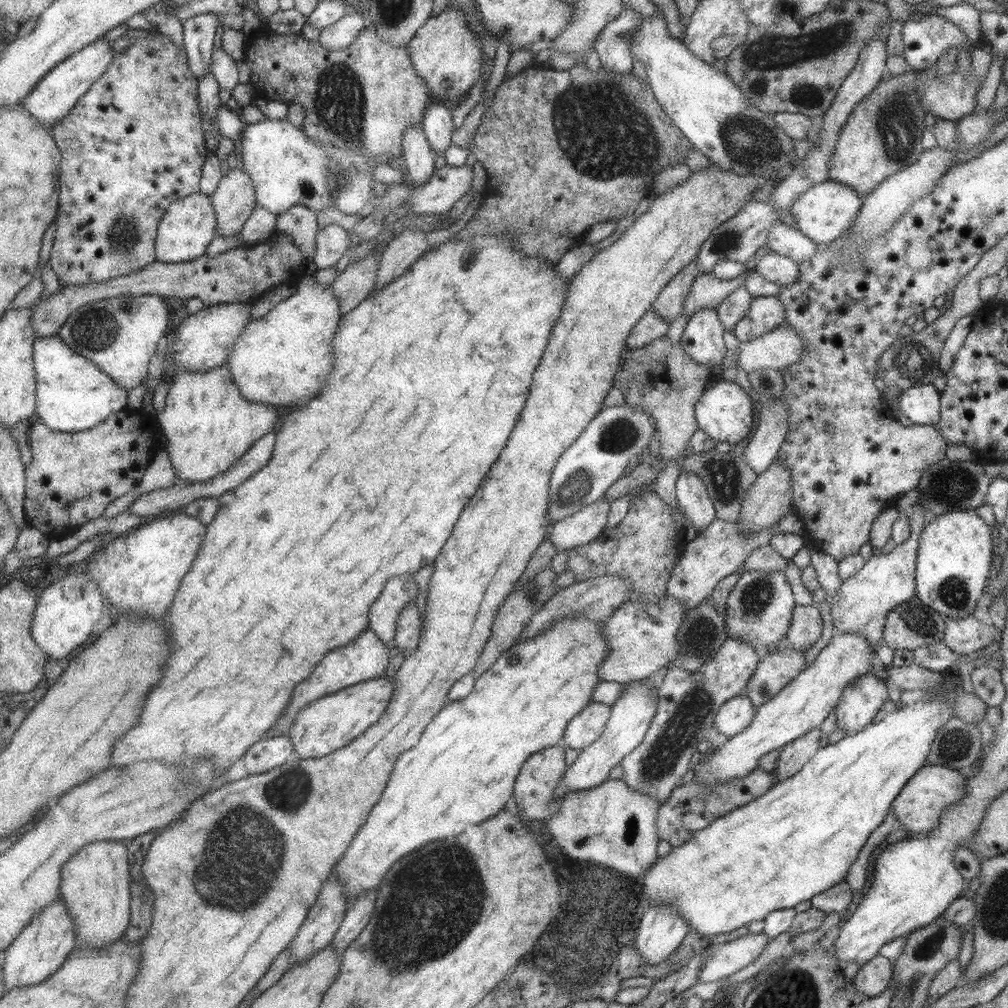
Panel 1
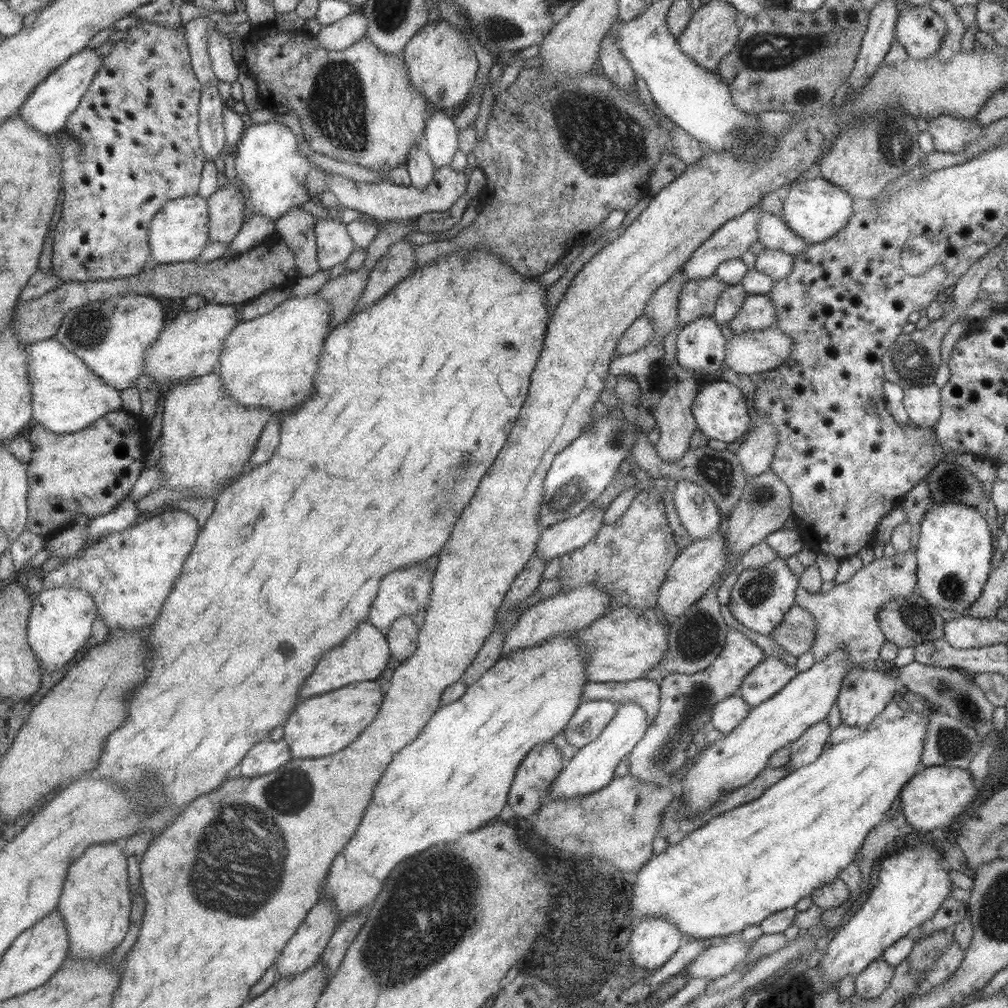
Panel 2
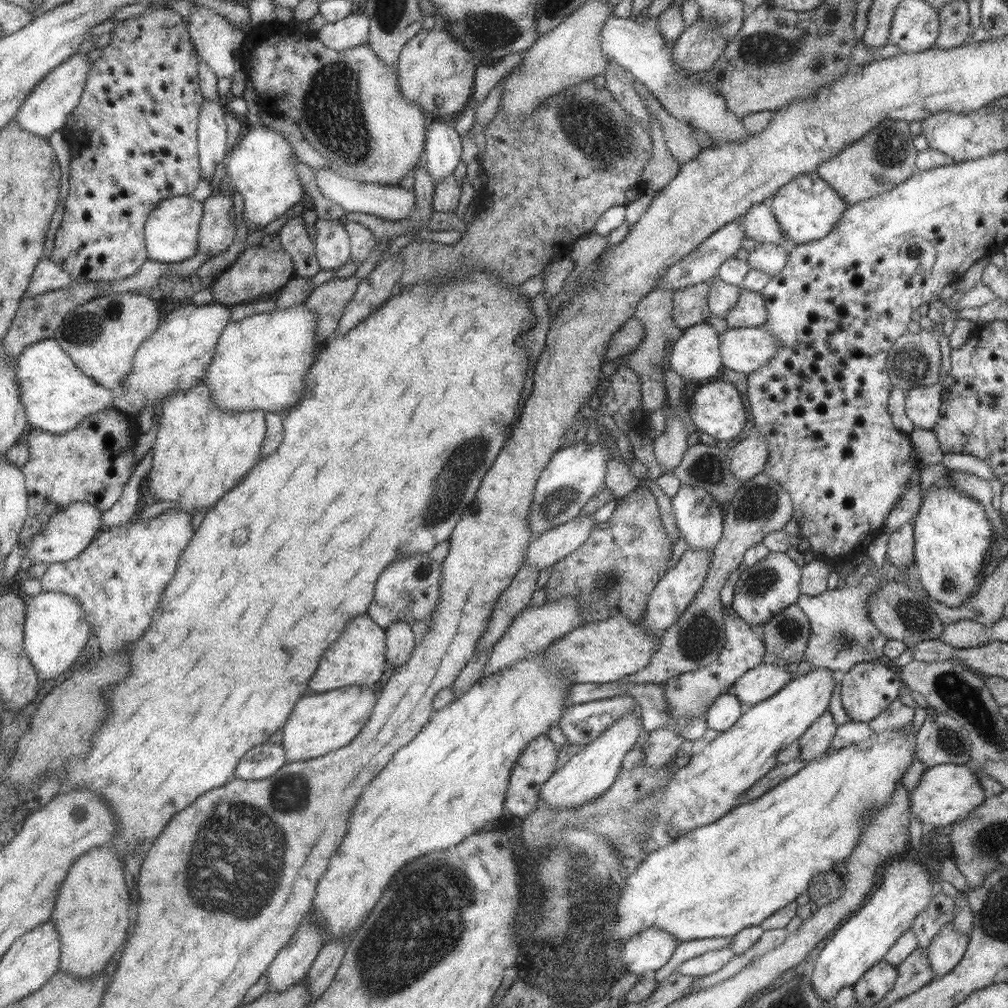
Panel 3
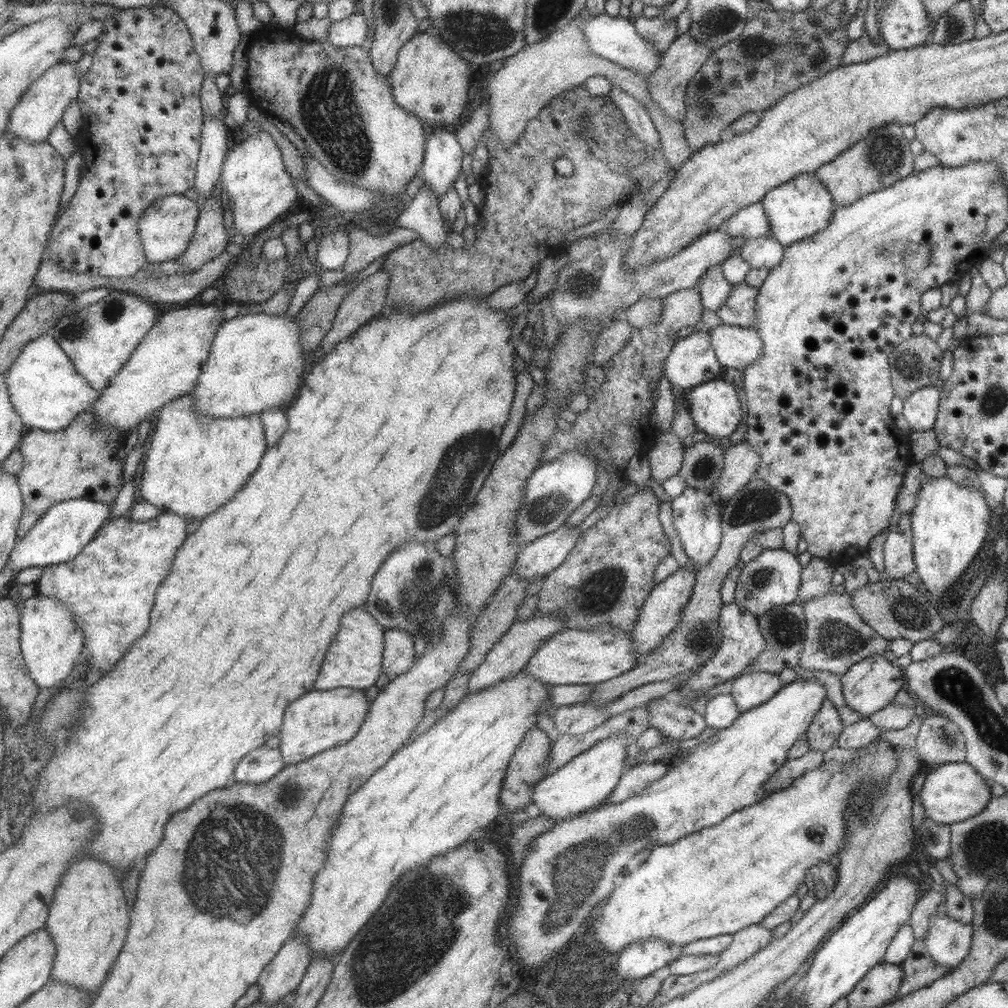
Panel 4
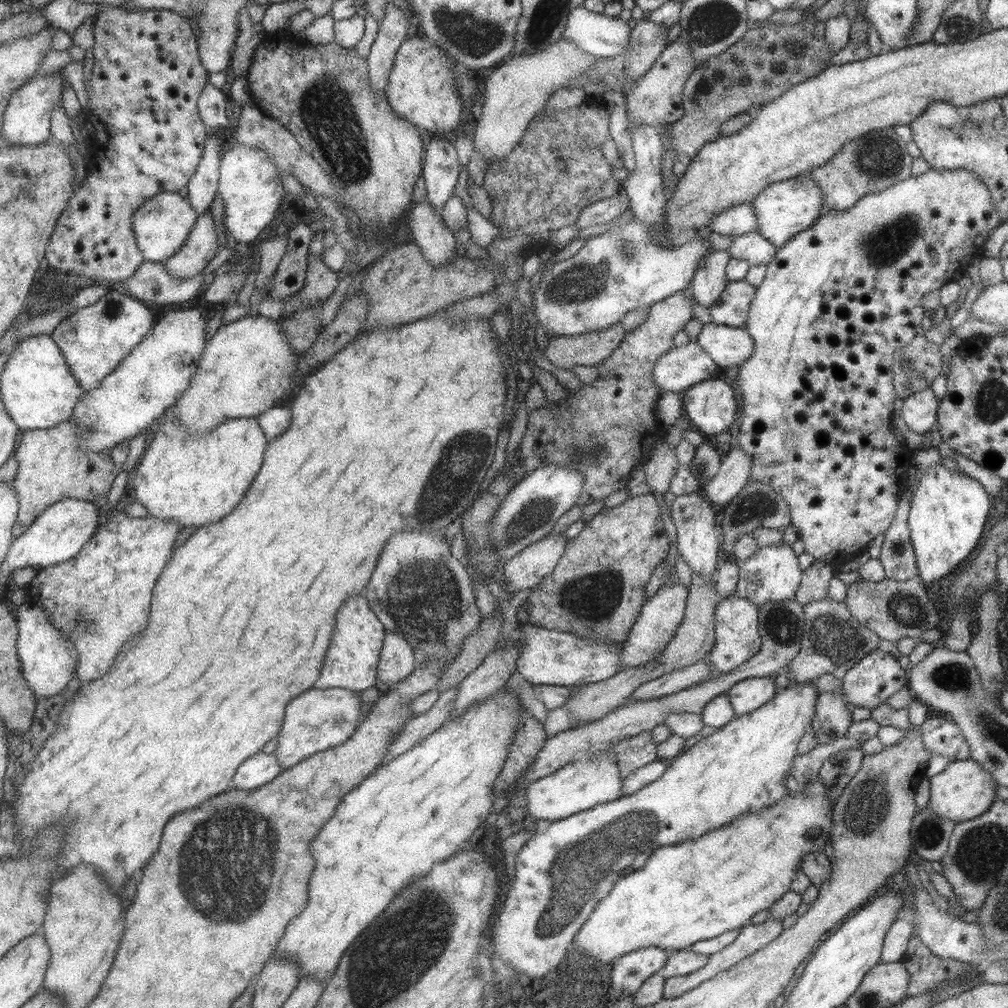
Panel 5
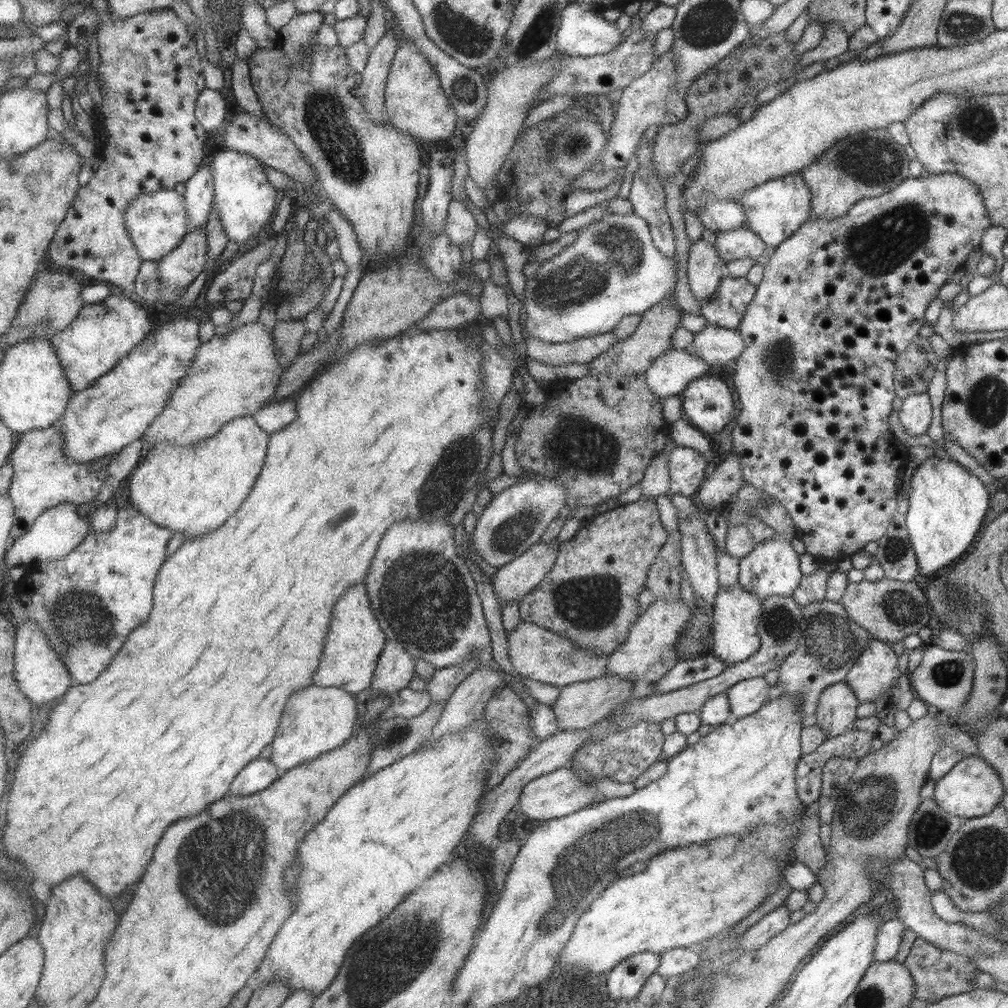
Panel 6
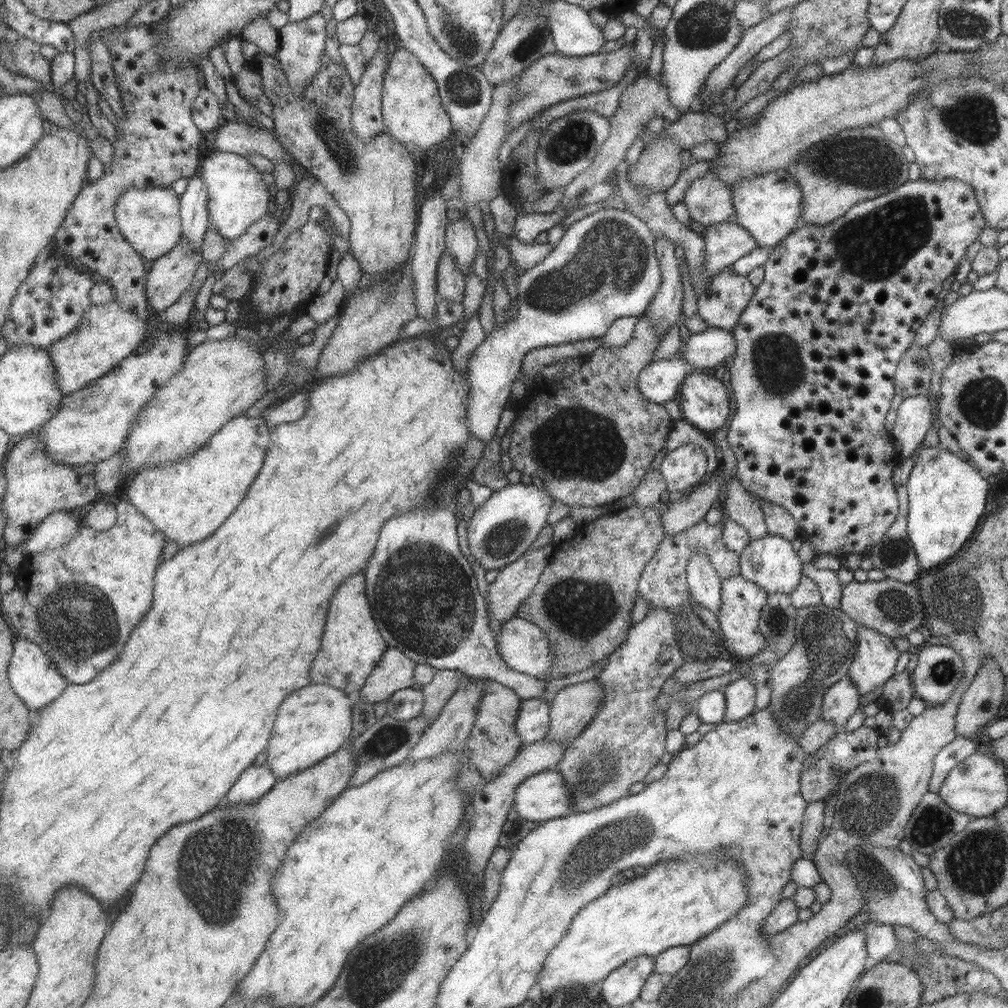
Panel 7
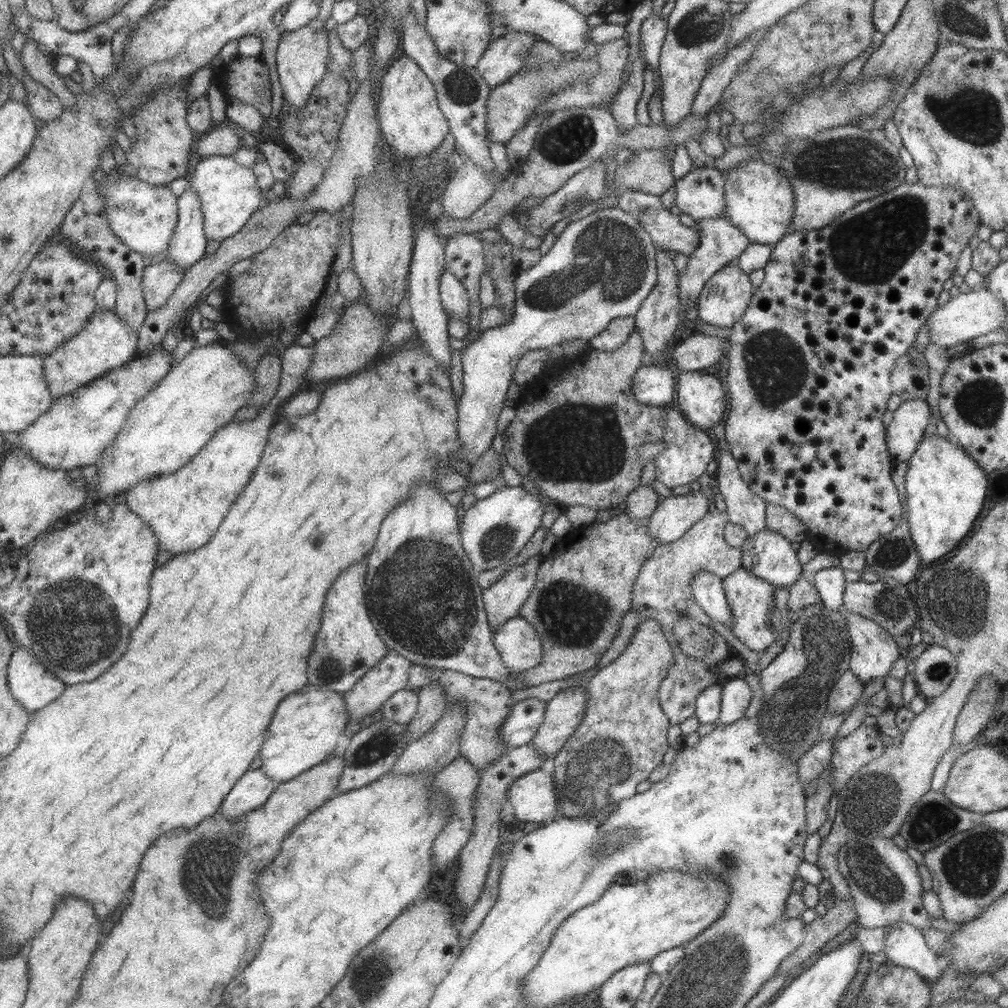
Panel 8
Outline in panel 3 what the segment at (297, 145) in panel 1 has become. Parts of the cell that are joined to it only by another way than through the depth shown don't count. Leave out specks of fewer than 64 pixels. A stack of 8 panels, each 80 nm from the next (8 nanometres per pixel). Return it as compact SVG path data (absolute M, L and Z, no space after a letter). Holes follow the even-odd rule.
M270 125L262 127L250 127L250 130L242 139L242 141L233 150L230 150L229 162L226 164L227 181L231 183L233 192L238 197L241 204L239 214L243 214L244 220L249 228L263 228L275 220L279 220L281 216L285 216L295 204L299 204L305 196L305 186L301 182L301 176L297 172L297 164L293 162L295 150L291 146L291 142L287 140L285 134L281 134L279 130Z

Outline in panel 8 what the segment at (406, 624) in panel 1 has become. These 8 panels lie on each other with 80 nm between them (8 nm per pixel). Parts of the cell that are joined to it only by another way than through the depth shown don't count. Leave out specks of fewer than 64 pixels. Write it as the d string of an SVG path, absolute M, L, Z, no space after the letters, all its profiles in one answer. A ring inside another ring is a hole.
M390 649L390 654L381 663L373 667L351 692L344 694L351 722L377 712L395 692L409 687L411 664L412 660Z

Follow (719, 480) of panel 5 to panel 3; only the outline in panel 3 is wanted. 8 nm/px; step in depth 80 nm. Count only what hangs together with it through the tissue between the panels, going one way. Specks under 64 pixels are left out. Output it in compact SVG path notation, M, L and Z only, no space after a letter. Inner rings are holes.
M751 432L726 451L731 476L743 484L763 471L768 457L768 442L759 433Z

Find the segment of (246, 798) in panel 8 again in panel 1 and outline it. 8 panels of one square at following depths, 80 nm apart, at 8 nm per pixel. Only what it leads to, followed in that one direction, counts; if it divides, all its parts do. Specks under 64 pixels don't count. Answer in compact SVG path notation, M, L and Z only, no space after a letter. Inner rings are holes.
M289 732L272 738L263 738L255 743L244 756L244 764L249 774L263 774L283 766L293 760L296 751Z

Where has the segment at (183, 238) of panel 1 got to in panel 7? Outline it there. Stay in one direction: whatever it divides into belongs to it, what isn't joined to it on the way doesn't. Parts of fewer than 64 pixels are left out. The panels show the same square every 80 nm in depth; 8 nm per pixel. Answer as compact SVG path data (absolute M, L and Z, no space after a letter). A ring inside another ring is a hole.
M171 187L132 188L119 199L116 217L124 237L149 261L169 254L184 238L182 195Z

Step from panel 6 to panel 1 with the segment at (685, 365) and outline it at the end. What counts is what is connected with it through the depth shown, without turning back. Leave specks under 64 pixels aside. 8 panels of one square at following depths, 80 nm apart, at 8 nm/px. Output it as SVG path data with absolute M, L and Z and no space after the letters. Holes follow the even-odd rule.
M701 307L688 318L679 340L687 358L711 368L712 382L722 379L721 360L726 354L723 332L716 308Z

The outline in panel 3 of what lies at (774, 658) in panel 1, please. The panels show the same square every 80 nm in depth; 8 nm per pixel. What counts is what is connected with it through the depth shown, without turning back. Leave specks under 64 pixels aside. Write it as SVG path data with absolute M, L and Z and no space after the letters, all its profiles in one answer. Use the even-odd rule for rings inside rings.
M759 663L742 674L731 688L743 708L773 696L789 682L789 671L771 663Z

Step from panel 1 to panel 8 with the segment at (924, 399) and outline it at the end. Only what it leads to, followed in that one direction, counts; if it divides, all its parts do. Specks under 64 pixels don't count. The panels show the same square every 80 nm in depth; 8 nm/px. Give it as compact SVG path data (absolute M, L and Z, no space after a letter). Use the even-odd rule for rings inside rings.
M907 400L893 412L892 422L886 428L886 445L894 462L911 458L923 430L928 423L930 408L924 400Z

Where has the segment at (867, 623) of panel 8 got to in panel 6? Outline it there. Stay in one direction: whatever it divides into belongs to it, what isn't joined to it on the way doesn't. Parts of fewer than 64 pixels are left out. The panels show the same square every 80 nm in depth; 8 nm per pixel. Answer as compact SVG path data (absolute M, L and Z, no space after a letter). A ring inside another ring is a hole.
M872 638L869 641L844 678L857 702L874 702L882 694L887 694L902 675L897 659L883 640Z

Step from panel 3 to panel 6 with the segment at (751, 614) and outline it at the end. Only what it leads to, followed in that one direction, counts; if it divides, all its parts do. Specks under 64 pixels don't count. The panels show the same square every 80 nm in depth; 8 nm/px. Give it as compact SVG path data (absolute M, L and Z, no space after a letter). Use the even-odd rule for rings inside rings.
M771 537L769 540L754 543L751 552L739 559L738 581L736 583L745 592L754 594L762 602L769 596L791 596L800 583L802 575L799 556L795 554L789 542Z

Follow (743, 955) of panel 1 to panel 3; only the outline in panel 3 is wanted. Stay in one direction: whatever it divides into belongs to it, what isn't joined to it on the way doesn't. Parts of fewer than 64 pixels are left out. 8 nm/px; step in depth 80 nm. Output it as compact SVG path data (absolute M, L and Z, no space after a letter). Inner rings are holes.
M729 947L709 950L704 954L685 960L683 964L676 968L675 972L687 976L702 977L717 972L717 970L725 966L733 958L733 950Z

